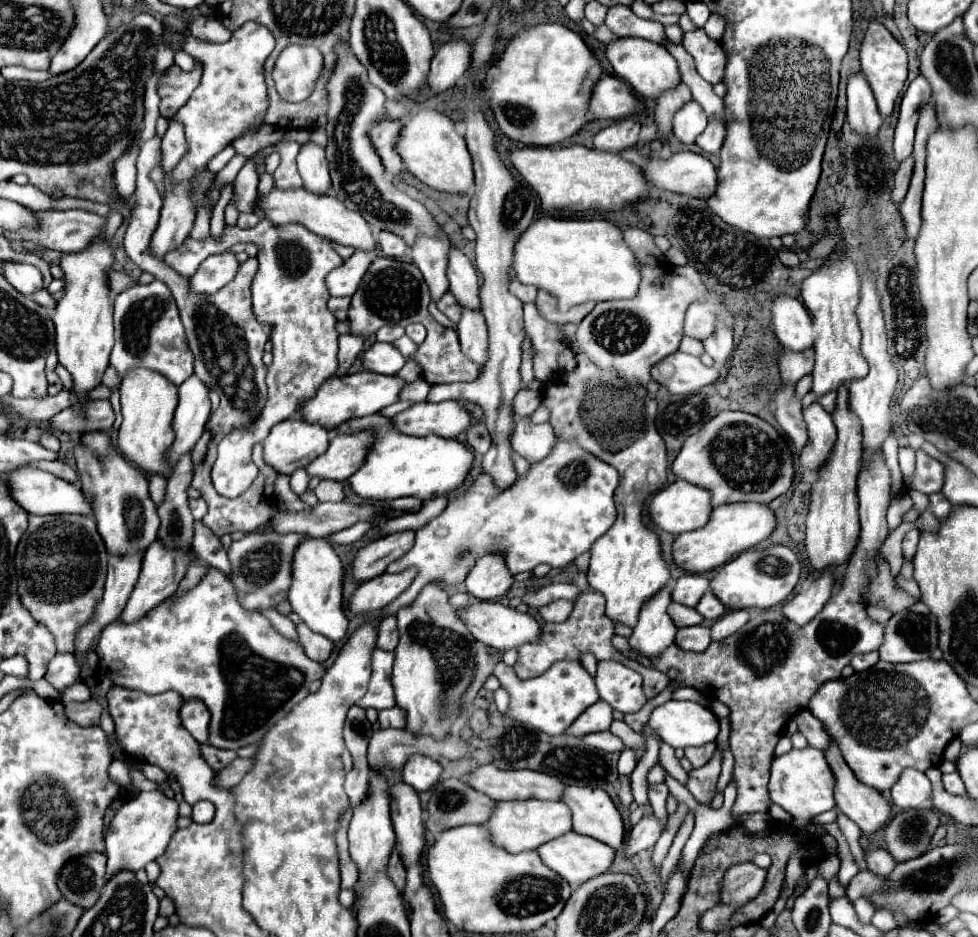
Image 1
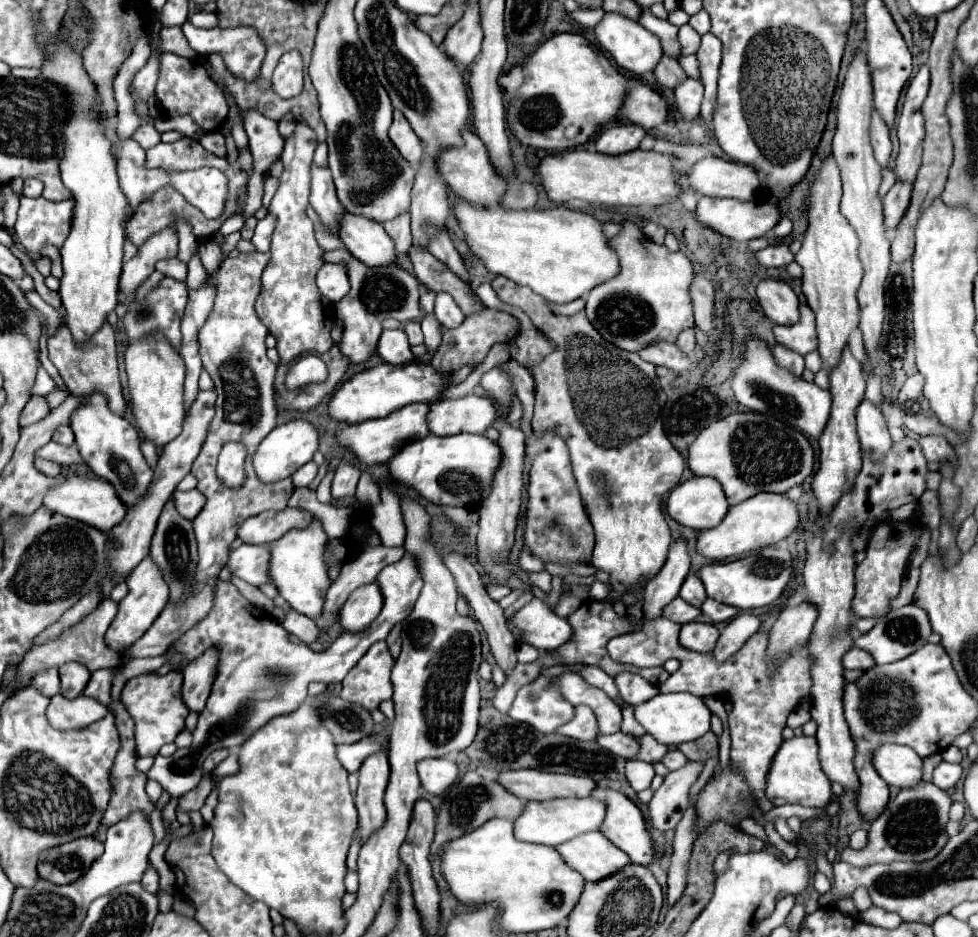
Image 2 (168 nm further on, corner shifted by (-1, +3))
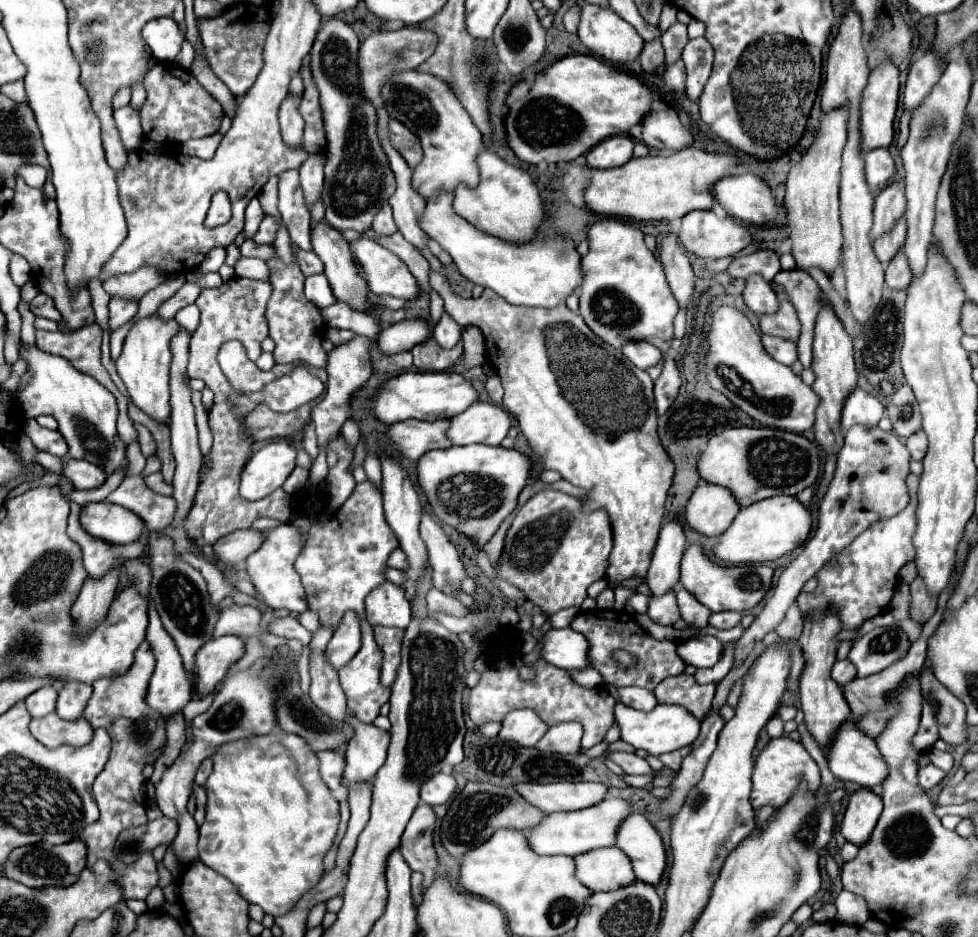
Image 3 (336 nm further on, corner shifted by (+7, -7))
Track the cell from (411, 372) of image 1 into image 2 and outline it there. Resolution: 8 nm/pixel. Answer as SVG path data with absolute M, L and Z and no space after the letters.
M425 314L421 320L421 330L425 334L425 344L431 350L439 348L439 342L442 339L442 326L439 326L439 320L435 318L435 314Z

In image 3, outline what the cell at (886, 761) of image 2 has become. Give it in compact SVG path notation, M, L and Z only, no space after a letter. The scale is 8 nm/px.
M849 720L839 728L839 734L835 736L833 744L829 746L829 770L839 778L839 780L847 780L847 782L855 782L859 786L879 786L885 782L887 778L887 764L879 752L879 748L875 746L875 740L867 738L865 734L861 734Z

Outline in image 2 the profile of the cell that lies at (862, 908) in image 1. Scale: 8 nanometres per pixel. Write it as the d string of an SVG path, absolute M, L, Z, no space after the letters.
M857 888L853 894L851 894L851 900L853 900L853 904L855 904L855 908L857 908L857 912L865 912L867 908L871 908L871 896L867 894L867 890L863 890L863 888Z

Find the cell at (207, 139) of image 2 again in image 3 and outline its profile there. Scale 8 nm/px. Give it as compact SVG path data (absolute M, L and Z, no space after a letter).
M221 134L205 136L199 140L187 140L185 144L181 144L181 152L189 154L189 156L197 156L197 158L211 158L215 154L219 142L221 142Z

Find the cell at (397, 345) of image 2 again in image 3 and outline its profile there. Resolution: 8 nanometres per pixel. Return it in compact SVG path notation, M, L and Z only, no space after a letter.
M403 320L397 324L391 324L387 328L381 330L379 334L379 350L383 354L397 354L397 352L405 352L411 350L415 344L423 342L429 338L429 326L425 320Z

